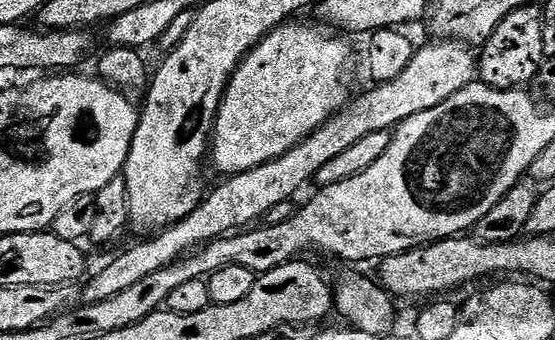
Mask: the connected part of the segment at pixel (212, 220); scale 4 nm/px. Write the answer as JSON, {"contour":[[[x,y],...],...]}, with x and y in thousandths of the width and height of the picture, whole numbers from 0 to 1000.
{"contour":[[[789,115],[778,121],[778,129],[760,141],[751,141],[741,185],[714,226],[703,238],[676,247],[676,262],[629,300],[623,318],[611,332],[602,335],[593,353],[586,356],[560,403],[550,403],[548,412],[521,438],[512,456],[476,479],[468,491],[454,491],[438,509],[425,509],[405,524],[407,532],[395,556],[386,556],[369,571],[368,588],[350,612],[332,647],[321,650],[310,665],[301,665],[274,703],[267,703],[231,738],[216,747],[202,765],[155,844],[142,853],[142,888],[150,897],[159,891],[186,888],[187,879],[200,876],[202,868],[214,865],[216,856],[227,856],[231,844],[252,829],[265,809],[292,794],[306,782],[321,759],[333,753],[339,741],[359,729],[377,709],[400,694],[409,694],[427,674],[440,674],[456,656],[467,653],[477,641],[486,612],[497,609],[501,597],[535,582],[537,553],[551,544],[557,532],[564,535],[573,518],[577,491],[591,479],[591,468],[605,468],[613,444],[627,444],[634,421],[656,409],[656,397],[676,391],[677,385],[705,382],[721,368],[742,338],[757,335],[760,326],[777,324],[778,315],[791,312],[802,291],[813,288],[822,268],[852,247],[859,229],[859,165],[838,124],[822,115]]]}

